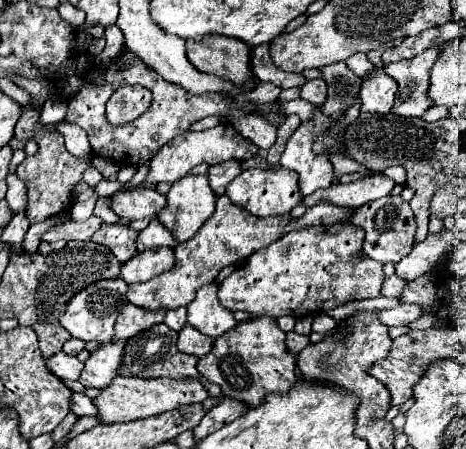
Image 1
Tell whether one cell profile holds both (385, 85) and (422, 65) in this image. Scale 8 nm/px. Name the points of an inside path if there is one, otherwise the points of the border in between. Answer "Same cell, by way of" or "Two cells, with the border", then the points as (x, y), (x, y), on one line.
Two cells, with the border (385, 67), (385, 72), (392, 76), (399, 85), (394, 106), (391, 108), (390, 113)

